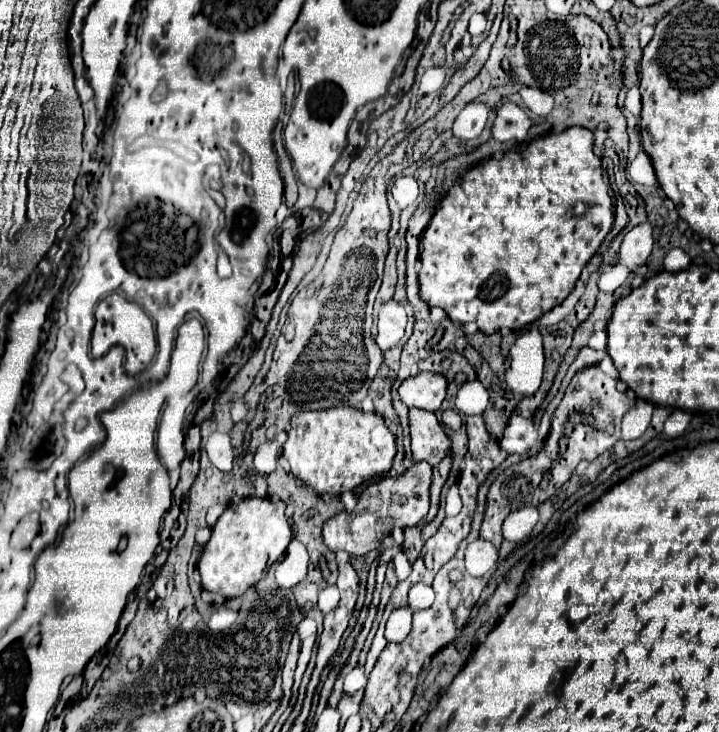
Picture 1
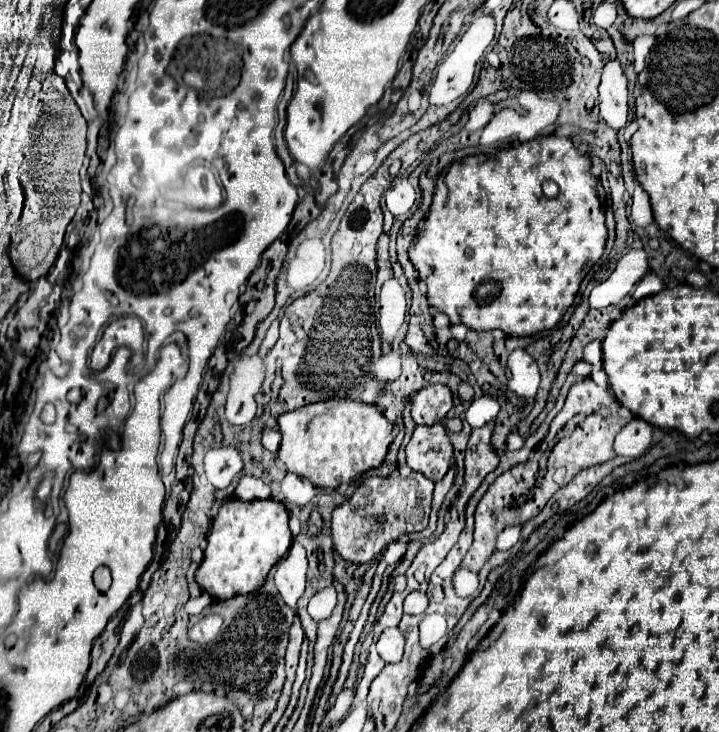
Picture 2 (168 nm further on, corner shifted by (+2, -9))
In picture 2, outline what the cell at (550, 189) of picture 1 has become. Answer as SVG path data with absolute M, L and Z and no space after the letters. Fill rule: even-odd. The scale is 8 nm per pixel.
M556 134L538 136L534 140L522 142L520 146L500 150L494 156L476 154L476 156L468 156L468 158L456 160L450 166L446 166L436 180L432 206L424 220L424 226L418 230L418 234L412 242L412 248L410 248L410 260L420 274L420 280L424 280L428 286L428 304L436 306L440 312L444 312L450 318L450 324L464 324L466 328L476 330L476 332L500 328L502 332L514 334L514 336L534 336L542 330L554 328L558 324L558 320L564 316L564 312L568 310L568 306L572 306L574 296L580 288L580 282L590 272L590 268L596 264L596 260L602 256L604 246L606 246L608 230L604 224L604 208L596 194L596 184L598 184L598 180L590 174L590 158L584 154L578 154L578 150L574 148L570 138L556 136ZM544 180L554 180L558 184L560 192L556 198L546 198L542 194Z

